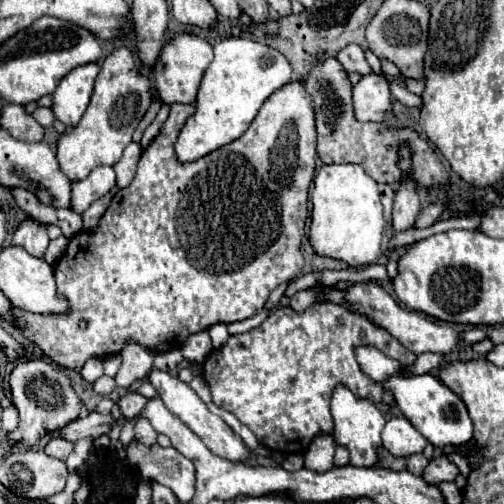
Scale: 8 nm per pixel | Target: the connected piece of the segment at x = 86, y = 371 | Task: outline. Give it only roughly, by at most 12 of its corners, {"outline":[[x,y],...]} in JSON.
{"outline":[[91,358],[81,368],[85,382],[95,382],[103,374],[103,362]]}

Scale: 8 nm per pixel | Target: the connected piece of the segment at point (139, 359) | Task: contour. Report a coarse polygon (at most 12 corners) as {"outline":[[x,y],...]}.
{"outline":[[129,342],[115,382],[129,388],[143,378],[155,354]]}

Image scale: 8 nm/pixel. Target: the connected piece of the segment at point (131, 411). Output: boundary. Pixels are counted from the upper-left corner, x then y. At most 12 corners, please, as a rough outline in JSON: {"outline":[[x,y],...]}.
{"outline":[[127,392],[117,400],[123,418],[135,418],[145,396]]}

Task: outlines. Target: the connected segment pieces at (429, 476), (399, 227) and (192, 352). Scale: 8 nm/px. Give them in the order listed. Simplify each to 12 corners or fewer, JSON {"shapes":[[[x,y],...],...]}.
{"shapes":[[[443,454],[429,462],[429,484],[455,482],[459,468]],[[403,180],[393,202],[393,230],[413,228],[421,204],[417,184]],[[207,330],[191,334],[183,344],[189,362],[203,362],[213,346]]]}

